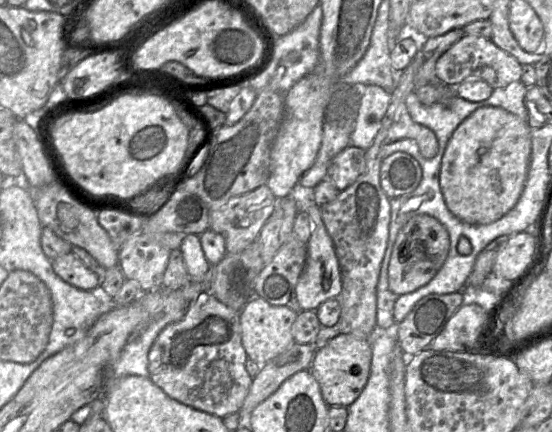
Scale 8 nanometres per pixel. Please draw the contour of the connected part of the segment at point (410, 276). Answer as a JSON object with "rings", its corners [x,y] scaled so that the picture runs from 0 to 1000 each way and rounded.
{"rings":[[[755,498],[725,532],[703,613],[705,669],[719,685],[750,676],[777,655],[804,611],[815,574],[808,528],[786,502]]]}

